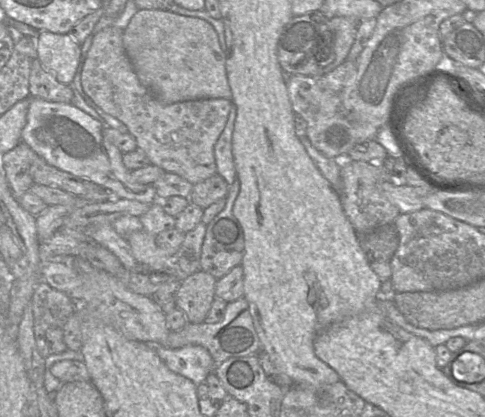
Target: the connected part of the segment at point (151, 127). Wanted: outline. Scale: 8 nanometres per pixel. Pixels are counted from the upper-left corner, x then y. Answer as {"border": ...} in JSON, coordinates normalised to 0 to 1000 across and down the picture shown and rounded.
{"border":[[[223,62],[192,86],[167,173],[175,223],[219,271],[264,307],[313,396],[359,415],[394,441],[447,417],[441,350],[470,288],[478,245],[468,237],[410,237],[336,249],[287,194],[256,108],[256,74]]]}

